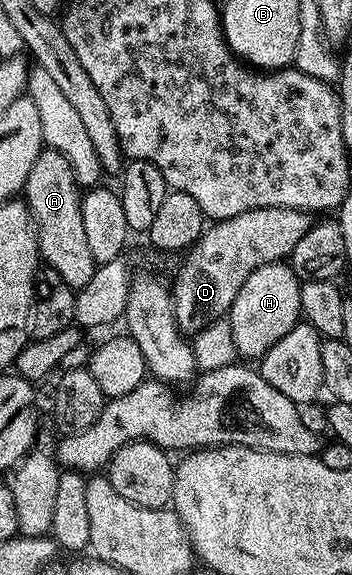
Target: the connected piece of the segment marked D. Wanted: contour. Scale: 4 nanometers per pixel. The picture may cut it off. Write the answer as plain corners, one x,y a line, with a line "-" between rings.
262,207
209,224
200,240
183,254
184,262
176,273
176,282
170,285
177,326
185,334
195,335
204,326
221,320
251,273
258,271
258,267
291,258
298,239
314,225
308,217
311,216
302,209

